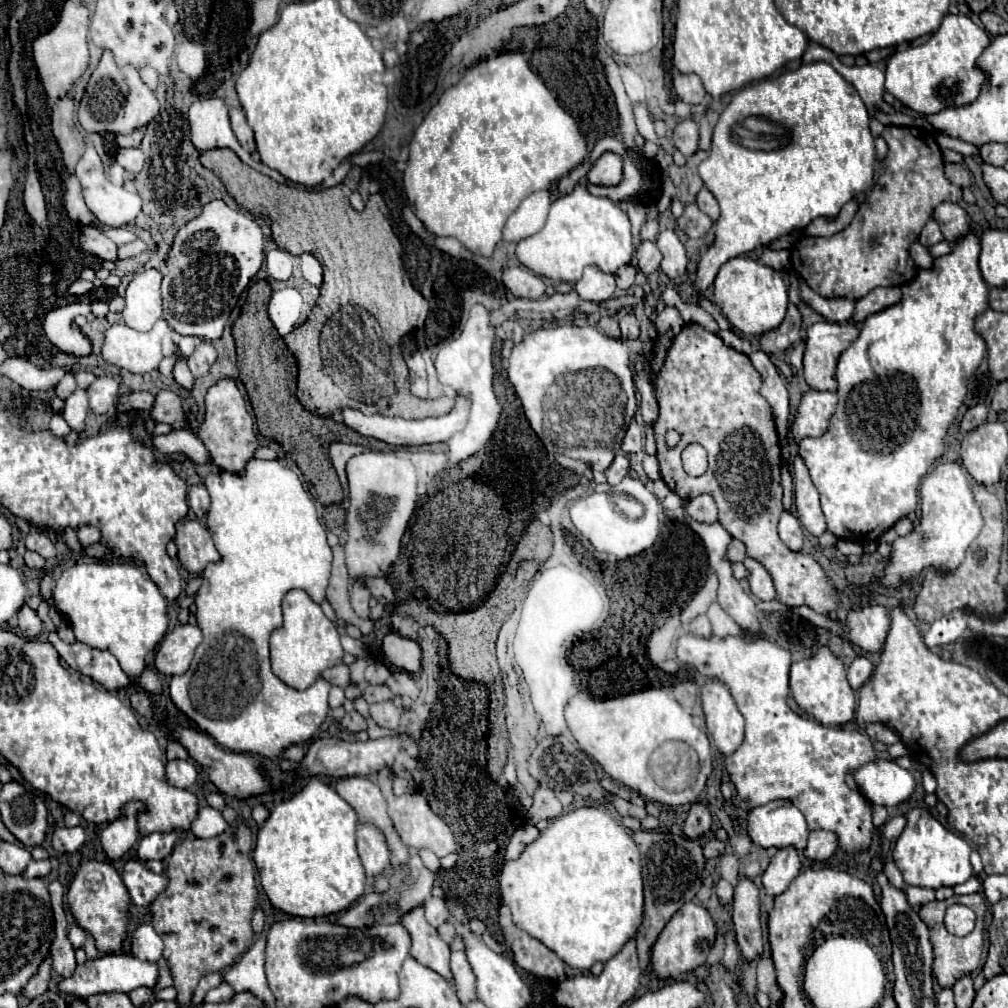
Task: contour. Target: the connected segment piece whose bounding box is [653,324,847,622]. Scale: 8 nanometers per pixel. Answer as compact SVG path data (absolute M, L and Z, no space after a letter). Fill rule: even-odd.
M687 324L679 336L675 336L655 382L659 418L653 430L661 476L683 500L701 494L713 496L719 510L719 522L733 538L745 542L747 556L769 568L777 598L783 604L809 606L835 622L845 622L847 610L841 606L837 588L823 568L813 556L789 550L777 534L779 516L783 512L781 448L771 406L759 394L759 388L761 374L747 354L725 346L717 334L707 332L699 324ZM671 428L681 432L681 440L677 446L667 448L665 434ZM691 442L699 442L709 456L707 472L697 478L689 476L681 464L681 452Z

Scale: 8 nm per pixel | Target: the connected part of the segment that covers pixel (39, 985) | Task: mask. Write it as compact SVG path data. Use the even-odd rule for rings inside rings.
M47 956L47 958L39 964L37 972L35 972L33 978L29 980L29 984L25 986L23 994L25 994L27 998L31 998L31 1000L37 998L37 996L41 996L41 994L47 990L49 980L51 980L51 956Z

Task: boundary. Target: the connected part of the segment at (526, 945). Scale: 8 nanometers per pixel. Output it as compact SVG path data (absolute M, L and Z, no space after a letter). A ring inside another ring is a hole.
M505 904L499 906L499 928L505 946L511 950L513 960L521 970L527 970L539 978L549 978L555 982L561 982L565 978L565 962L545 944L529 936L525 930L517 928Z

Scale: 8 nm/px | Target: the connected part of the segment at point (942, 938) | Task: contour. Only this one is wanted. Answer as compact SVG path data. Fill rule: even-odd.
M973 892L973 894L967 894L967 896L951 896L947 900L933 900L933 902L927 902L921 906L919 910L919 918L927 924L929 928L929 934L931 934L931 944L933 944L933 974L939 982L939 986L943 988L951 988L961 976L967 976L971 972L975 972L981 964L981 954L983 954L983 928L985 928L985 910L987 910L987 902L983 896L979 896L979 892ZM957 902L971 902L971 908L973 912L977 914L977 924L975 924L975 930L963 938L959 936L953 936L945 930L943 926L943 916L945 916L945 910L951 906L951 904L957 904Z

